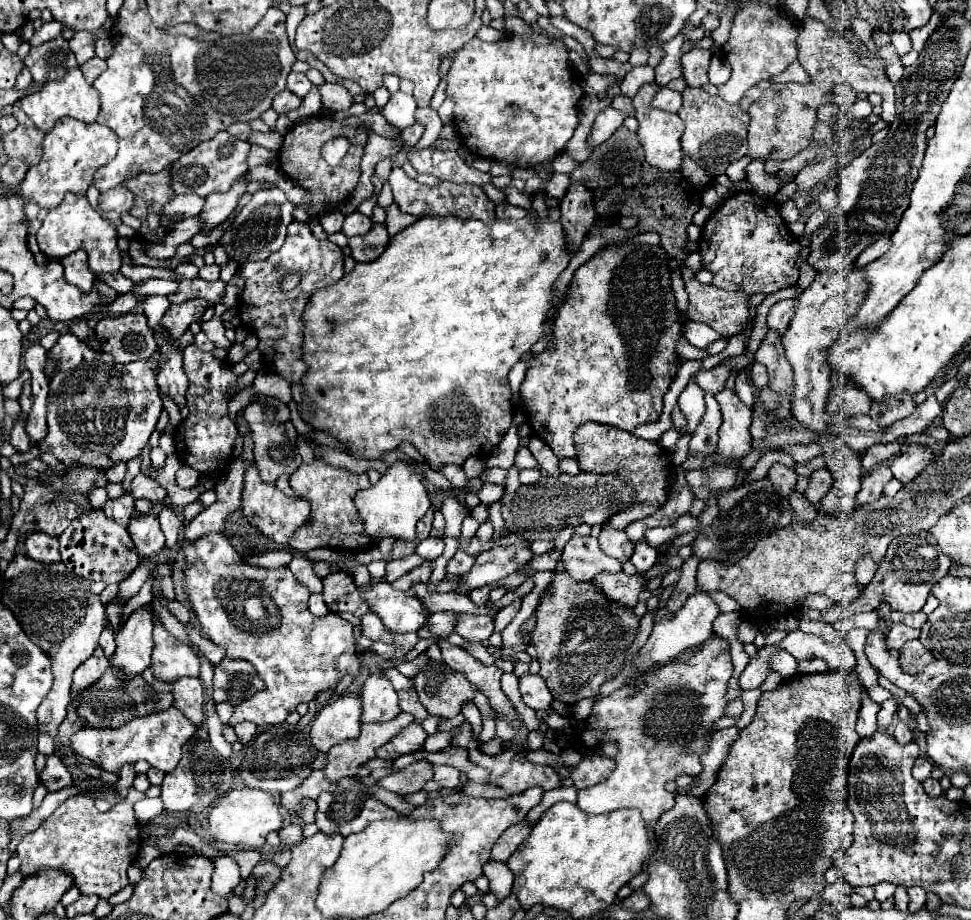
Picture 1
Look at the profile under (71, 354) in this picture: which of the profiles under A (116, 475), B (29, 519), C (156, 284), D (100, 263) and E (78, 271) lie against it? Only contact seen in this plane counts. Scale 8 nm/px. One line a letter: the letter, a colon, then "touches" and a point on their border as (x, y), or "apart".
A: touches (116, 463)
B: touches (87, 465)
C: apart
D: apart
E: apart

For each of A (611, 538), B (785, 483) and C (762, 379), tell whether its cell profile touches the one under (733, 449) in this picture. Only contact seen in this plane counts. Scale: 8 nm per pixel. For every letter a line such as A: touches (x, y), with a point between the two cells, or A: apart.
A: apart
B: apart
C: apart

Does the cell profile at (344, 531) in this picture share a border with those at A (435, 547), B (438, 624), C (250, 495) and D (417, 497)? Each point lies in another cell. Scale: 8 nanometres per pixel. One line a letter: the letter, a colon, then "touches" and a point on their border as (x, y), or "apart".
A: apart
B: apart
C: touches (306, 522)
D: touches (358, 510)

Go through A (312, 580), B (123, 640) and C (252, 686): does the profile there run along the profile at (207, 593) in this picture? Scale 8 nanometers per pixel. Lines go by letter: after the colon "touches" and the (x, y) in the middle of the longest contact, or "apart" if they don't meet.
A: touches (298, 579)
B: apart
C: touches (255, 672)

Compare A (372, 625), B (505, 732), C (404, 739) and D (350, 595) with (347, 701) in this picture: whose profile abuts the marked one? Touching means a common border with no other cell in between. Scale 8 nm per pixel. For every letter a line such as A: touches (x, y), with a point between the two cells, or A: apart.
A: apart
B: apart
C: apart
D: apart

